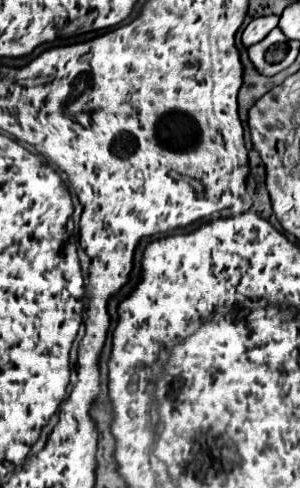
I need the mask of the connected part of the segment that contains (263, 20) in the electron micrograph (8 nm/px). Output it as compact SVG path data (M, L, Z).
M261 16L261 18L255 18L247 24L247 28L243 30L243 44L245 46L251 46L251 44L257 44L259 40L263 40L279 22L279 16Z

